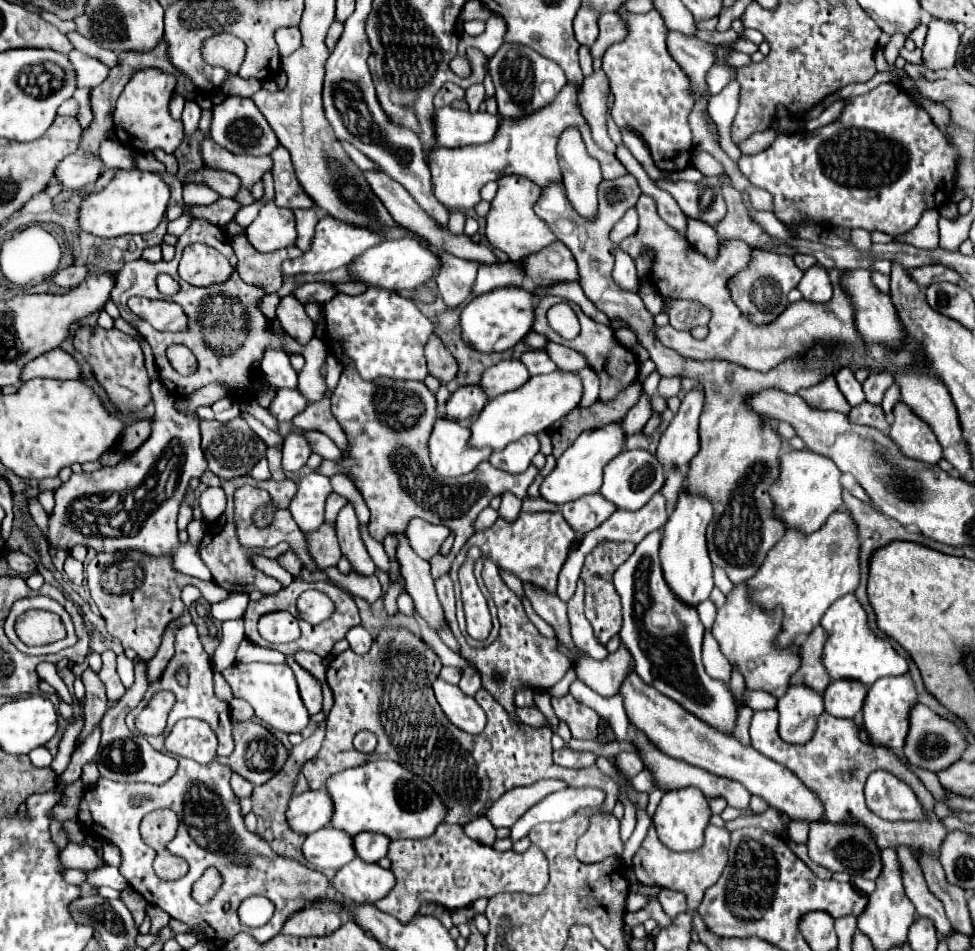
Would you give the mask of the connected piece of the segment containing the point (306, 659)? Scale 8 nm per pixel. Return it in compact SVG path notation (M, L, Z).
M298 651L298 653L294 655L294 661L296 661L300 667L304 667L304 669L306 669L314 679L318 679L320 683L326 681L326 667L322 665L322 659L320 659L318 655L306 653L306 651Z

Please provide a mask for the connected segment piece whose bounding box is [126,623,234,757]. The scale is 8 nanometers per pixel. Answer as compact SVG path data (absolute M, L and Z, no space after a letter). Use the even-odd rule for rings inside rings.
M194 623L182 625L182 627L176 631L176 653L174 653L174 657L170 659L170 663L168 663L164 675L162 675L156 683L152 683L152 685L148 687L144 699L142 699L142 701L138 703L138 707L132 709L132 711L128 713L128 717L126 717L126 723L128 723L130 731L138 733L138 729L134 727L134 719L136 719L138 713L144 709L144 703L148 703L148 701L152 699L152 695L158 693L158 691L172 691L172 693L176 695L176 703L174 703L174 707L172 707L172 711L170 711L170 715L168 715L166 731L164 731L162 735L158 735L158 737L148 737L148 743L150 743L154 749L158 749L160 753L164 753L164 751L166 751L166 749L164 749L164 737L168 735L168 731L172 729L172 725L174 725L176 721L184 719L184 717L196 717L196 719L200 719L200 721L206 721L206 723L212 727L212 731L216 733L216 737L218 737L218 755L224 755L224 757L232 755L234 743L232 743L230 707L214 695L214 685L212 685L212 663L210 663L210 657L206 655L204 647L202 647L202 643L200 643L200 639L198 639L196 625L194 625ZM178 669L186 669L186 673L188 673L188 685L186 685L186 687L180 685L178 679L176 679Z

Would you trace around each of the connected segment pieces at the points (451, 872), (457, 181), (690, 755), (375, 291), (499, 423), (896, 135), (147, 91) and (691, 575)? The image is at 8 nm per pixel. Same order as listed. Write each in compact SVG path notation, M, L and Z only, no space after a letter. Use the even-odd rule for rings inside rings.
M440 823L436 833L426 839L392 841L388 857L392 861L392 873L396 875L396 887L378 901L376 907L394 915L402 923L410 921L424 901L434 901L450 911L456 911L472 905L476 899L490 899L498 893L536 895L549 881L548 860L534 844L524 853L500 853L494 847L466 837L460 825L448 823Z
M568 83L558 93L556 101L550 103L548 107L524 119L516 119L516 121L502 119L494 141L486 145L470 145L470 147L458 147L458 149L446 149L446 147L434 149L430 153L430 171L432 171L432 187L434 187L436 199L442 205L452 207L452 209L476 207L476 203L480 201L482 185L486 185L488 181L498 181L504 175L522 175L540 187L556 183L558 181L558 157L556 157L558 137L570 125L580 129L582 139L588 147L588 153L600 161L604 179L618 179L626 175L626 167L618 161L618 157L602 151L594 143L588 131L588 123L580 113L576 95L578 95L578 89L572 83Z
M636 673L628 675L620 687L620 695L624 697L624 707L630 723L636 729L644 731L646 737L666 755L742 783L752 795L762 797L770 807L784 811L790 819L806 819L812 823L824 817L824 809L816 793L810 791L792 771L772 759L766 759L754 747L742 747L732 735L718 735L714 727L706 727L706 723L690 715L690 711L686 711L682 705L674 703L654 687L642 683Z
M370 287L366 293L350 297L336 295L326 305L326 347L344 365L354 363L360 377L374 381L376 377L390 379L426 379L426 359L424 345L432 335L432 323L418 311L418 307L394 291L382 287ZM340 343L340 351L338 351Z
M554 371L548 375L536 375L522 387L502 393L486 403L478 419L470 425L474 447L492 447L504 449L508 443L518 441L528 433L546 431L552 423L566 417L574 407L580 405L582 399L582 381L574 371Z
M882 83L882 85L874 87L872 91L868 91L864 95L850 97L848 99L848 105L842 109L842 115L834 123L830 123L826 127L820 127L820 129L816 129L812 133L778 135L774 139L774 143L766 151L760 151L756 155L742 155L738 159L738 169L752 181L752 185L756 185L756 187L766 189L768 193L772 193L772 197L774 197L774 215L784 225L794 225L794 223L800 223L800 221L808 219L808 221L818 223L818 225L820 223L828 223L828 225L834 225L834 227L838 225L838 227L848 227L848 229L866 229L870 233L872 231L882 231L882 233L888 233L892 237L902 235L902 233L908 233L910 229L914 229L924 211L942 207L950 199L950 195L954 193L954 189L956 189L956 185L954 185L956 151L954 149L948 149L948 139L932 123L932 119L926 113L926 109L912 95L908 95L900 85L896 85L896 83Z
M142 69L138 71L124 93L118 97L118 103L112 113L114 133L122 145L134 151L154 151L164 149L166 153L174 153L176 147L184 139L182 121L172 119L168 111L170 95L175 92L176 81L166 73L158 73L158 69Z
M682 489L674 505L674 511L670 513L670 519L664 527L664 537L662 537L662 547L660 547L662 571L666 577L666 583L676 593L676 597L688 605L698 605L700 601L708 599L714 587L712 561L706 549L706 527L712 517L714 517L714 509L710 501L706 501L706 497L694 495Z

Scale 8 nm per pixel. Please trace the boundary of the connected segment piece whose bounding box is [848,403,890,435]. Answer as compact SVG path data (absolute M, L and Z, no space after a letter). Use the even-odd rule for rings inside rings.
M860 403L856 407L852 407L850 415L848 415L850 423L858 423L858 425L868 425L868 427L874 427L878 431L882 431L884 435L888 433L890 425L884 417L884 411L880 405L872 405L872 403Z

